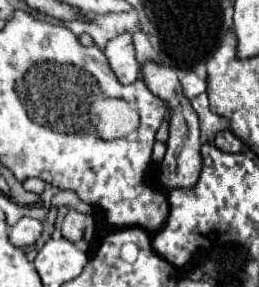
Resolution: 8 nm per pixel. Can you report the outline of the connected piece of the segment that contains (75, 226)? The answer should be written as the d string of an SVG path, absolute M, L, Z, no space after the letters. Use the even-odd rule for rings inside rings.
M69 210L61 224L63 238L67 238L69 242L79 242L83 240L83 230L85 230L85 214L77 210Z

